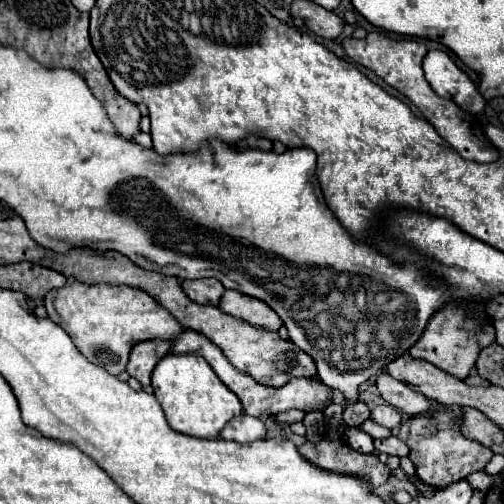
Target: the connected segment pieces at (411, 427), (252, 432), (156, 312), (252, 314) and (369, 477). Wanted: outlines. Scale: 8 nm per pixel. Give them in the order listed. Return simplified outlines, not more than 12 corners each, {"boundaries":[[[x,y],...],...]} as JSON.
{"boundaries":[[[425,413],[401,425],[425,485],[443,489],[485,469],[491,451]],[[233,417],[221,437],[237,443],[253,443],[267,433],[261,419]],[[75,281],[49,293],[49,319],[111,375],[137,343],[183,325],[149,293]],[[225,291],[219,307],[267,331],[281,317],[267,303]],[[345,441],[305,443],[299,453],[319,469],[365,479],[373,489],[391,471],[377,455]]]}

